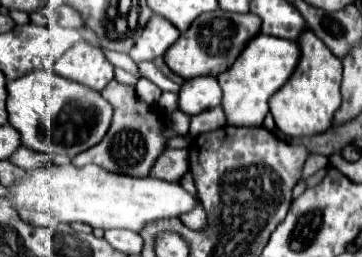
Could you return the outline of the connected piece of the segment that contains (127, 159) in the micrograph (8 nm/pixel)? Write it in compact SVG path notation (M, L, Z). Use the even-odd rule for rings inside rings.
M109 82L105 90L101 92L109 102L113 102L115 114L113 114L113 126L109 128L109 134L105 134L105 142L101 146L93 146L93 150L85 150L85 154L77 154L73 158L75 166L85 166L85 164L97 164L105 170L117 172L117 174L127 174L127 176L147 176L153 162L165 148L167 140L161 134L163 128L163 114L157 108L145 106L141 98L137 98L135 90L131 86L119 84L119 82Z

